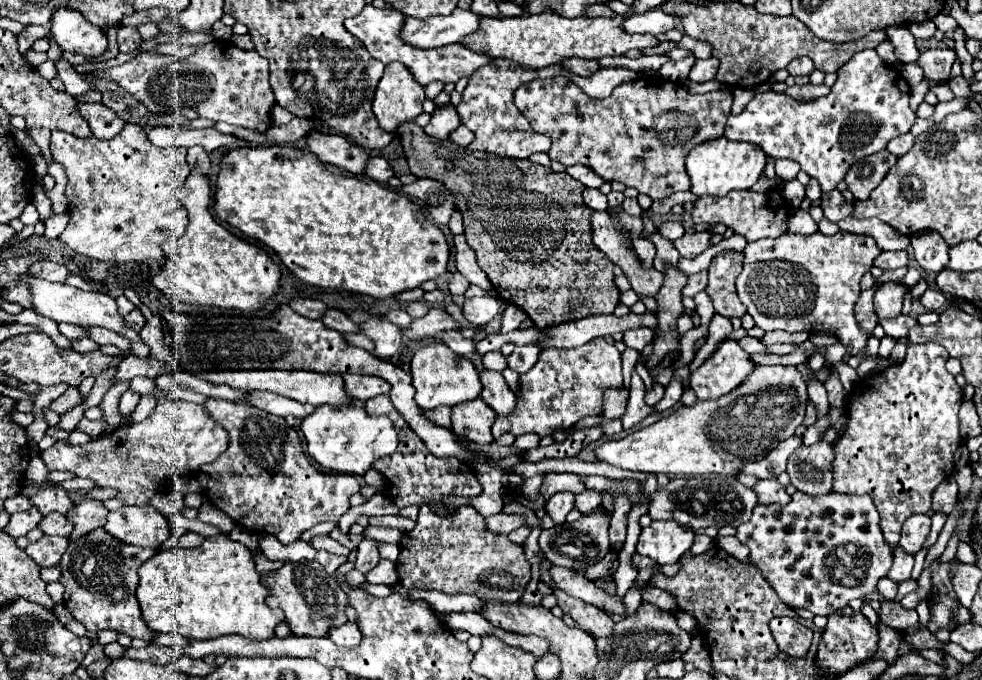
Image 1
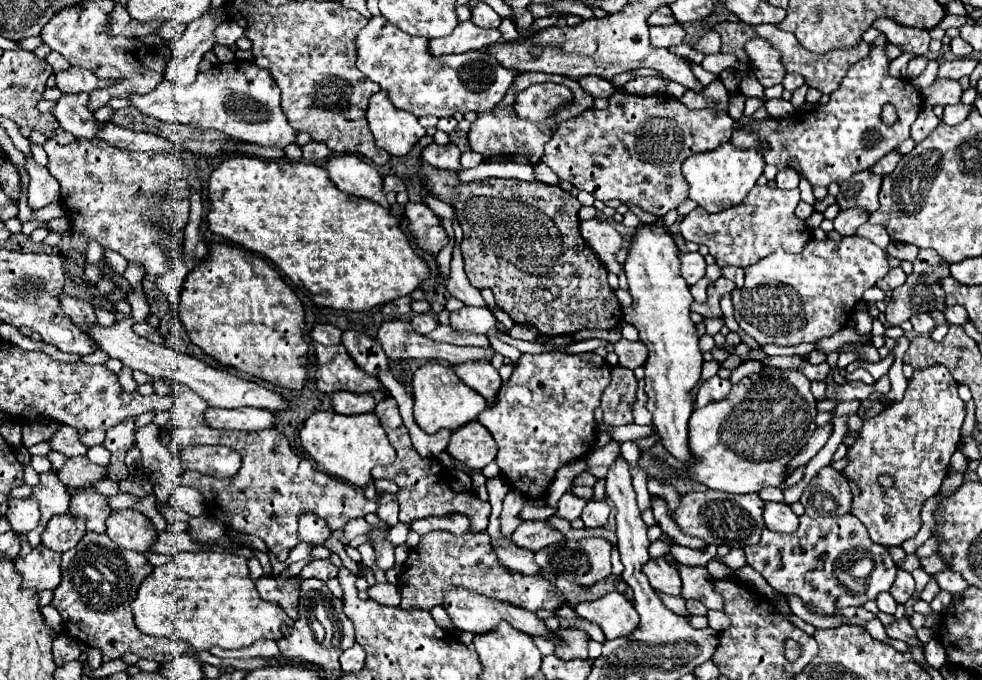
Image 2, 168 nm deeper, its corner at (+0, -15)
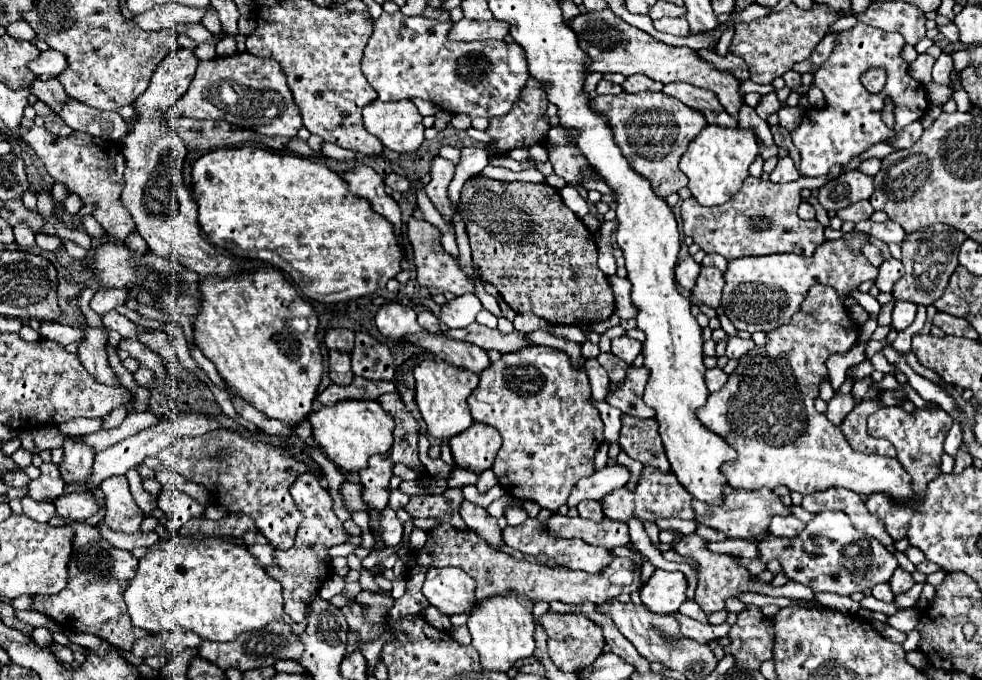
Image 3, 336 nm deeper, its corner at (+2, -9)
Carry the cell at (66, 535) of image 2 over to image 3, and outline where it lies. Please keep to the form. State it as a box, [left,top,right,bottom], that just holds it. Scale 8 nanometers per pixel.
[54,492,98,524]

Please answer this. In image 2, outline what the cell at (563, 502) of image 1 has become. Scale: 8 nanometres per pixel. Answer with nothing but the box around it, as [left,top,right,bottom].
[556,492,588,522]

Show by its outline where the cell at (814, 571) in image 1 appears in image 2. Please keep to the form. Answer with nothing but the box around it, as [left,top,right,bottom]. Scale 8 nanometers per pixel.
[744,516,896,616]

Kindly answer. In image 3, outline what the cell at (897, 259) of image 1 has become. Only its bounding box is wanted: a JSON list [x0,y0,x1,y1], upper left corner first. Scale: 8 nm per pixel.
[874,258,904,292]

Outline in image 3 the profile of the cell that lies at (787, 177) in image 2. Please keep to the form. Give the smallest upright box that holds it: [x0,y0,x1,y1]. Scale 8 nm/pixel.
[770,156,800,184]

